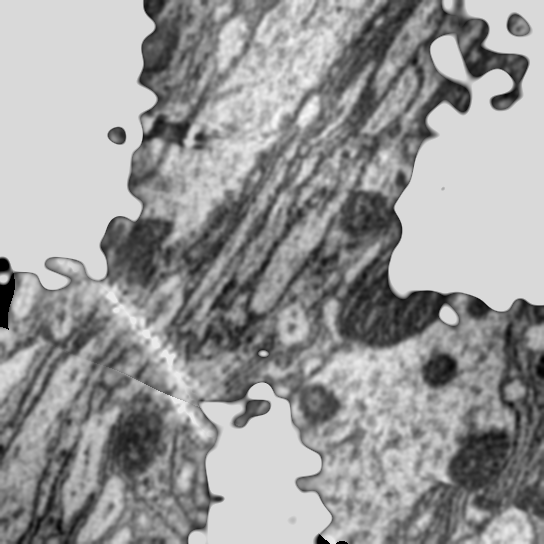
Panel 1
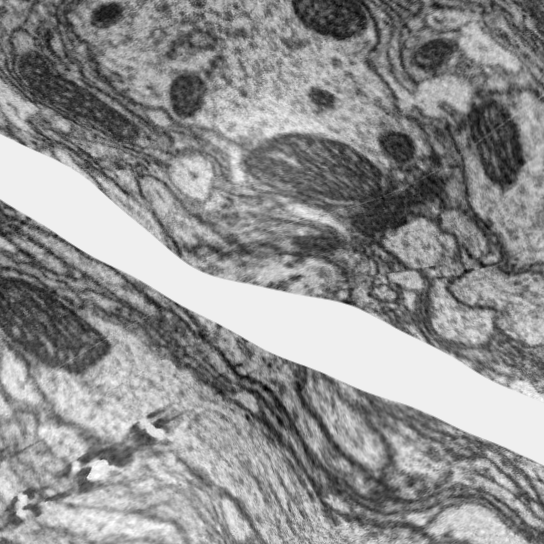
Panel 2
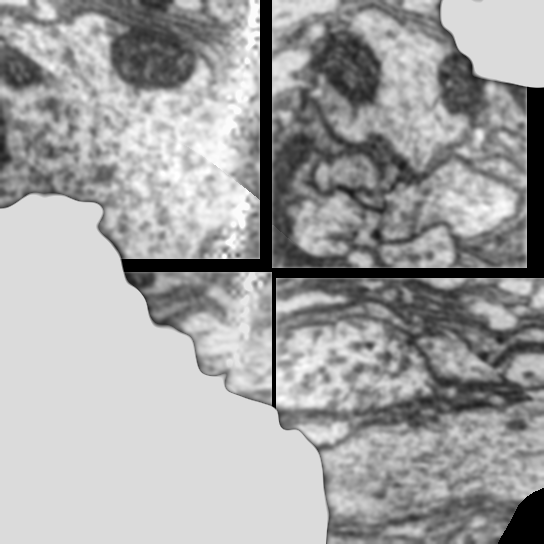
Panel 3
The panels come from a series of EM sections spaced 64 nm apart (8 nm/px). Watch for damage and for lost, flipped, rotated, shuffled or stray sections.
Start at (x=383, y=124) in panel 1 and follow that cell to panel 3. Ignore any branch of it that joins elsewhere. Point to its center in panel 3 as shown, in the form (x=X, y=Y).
(x=450, y=359)

